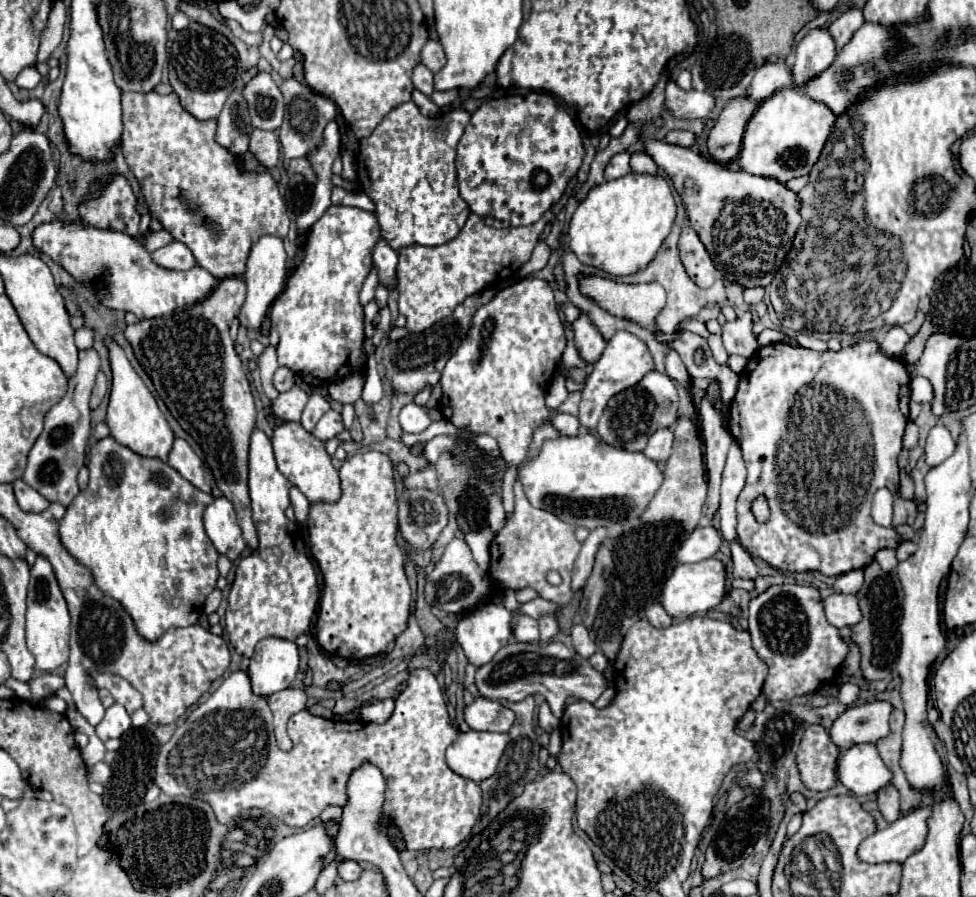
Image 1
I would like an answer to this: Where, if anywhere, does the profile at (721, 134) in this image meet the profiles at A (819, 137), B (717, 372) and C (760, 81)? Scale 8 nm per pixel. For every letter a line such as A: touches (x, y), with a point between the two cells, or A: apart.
A: touches (744, 131)
B: apart
C: touches (749, 98)

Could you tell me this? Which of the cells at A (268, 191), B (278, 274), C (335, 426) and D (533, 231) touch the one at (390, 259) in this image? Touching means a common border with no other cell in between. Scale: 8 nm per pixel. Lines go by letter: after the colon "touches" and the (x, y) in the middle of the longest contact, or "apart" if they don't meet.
A: apart
B: apart
C: apart
D: touches (396, 269)

